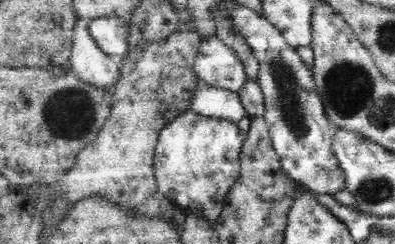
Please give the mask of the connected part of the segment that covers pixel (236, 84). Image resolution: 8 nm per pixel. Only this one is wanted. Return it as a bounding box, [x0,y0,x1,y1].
[194,36,248,92]

